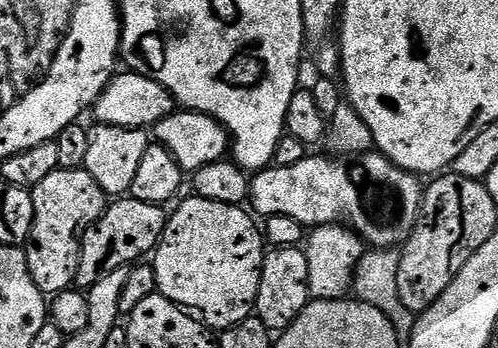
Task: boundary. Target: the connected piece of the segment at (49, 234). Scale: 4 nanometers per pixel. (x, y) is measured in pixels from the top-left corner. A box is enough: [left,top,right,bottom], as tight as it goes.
[25,169,109,297]

